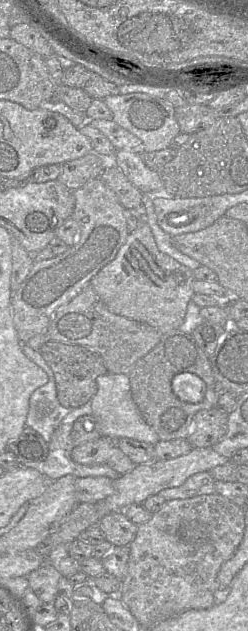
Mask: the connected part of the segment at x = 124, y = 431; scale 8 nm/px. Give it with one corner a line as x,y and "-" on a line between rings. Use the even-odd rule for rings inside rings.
106,373
97,378
97,385
98,390
90,403
92,414
98,422
101,436
112,440
131,438
152,445
160,441
157,433
145,422
132,398
130,379
127,374

